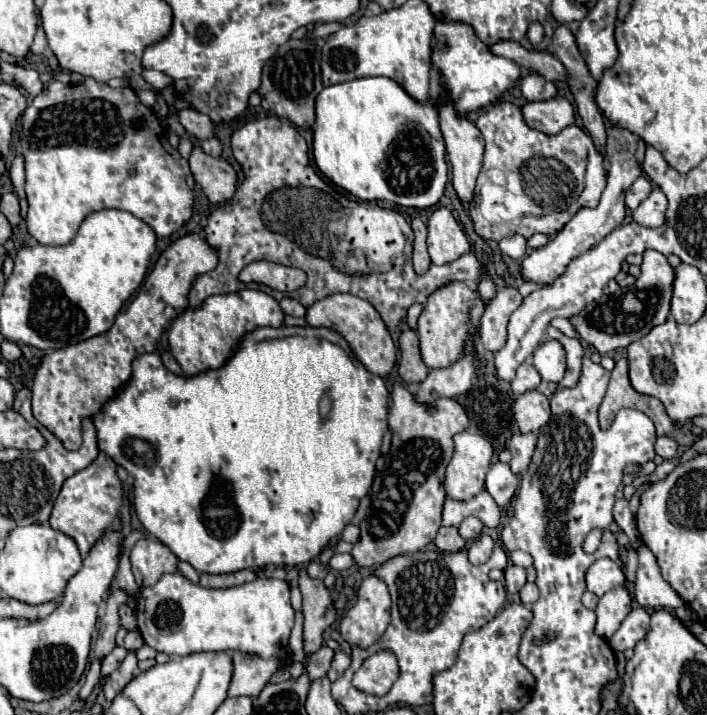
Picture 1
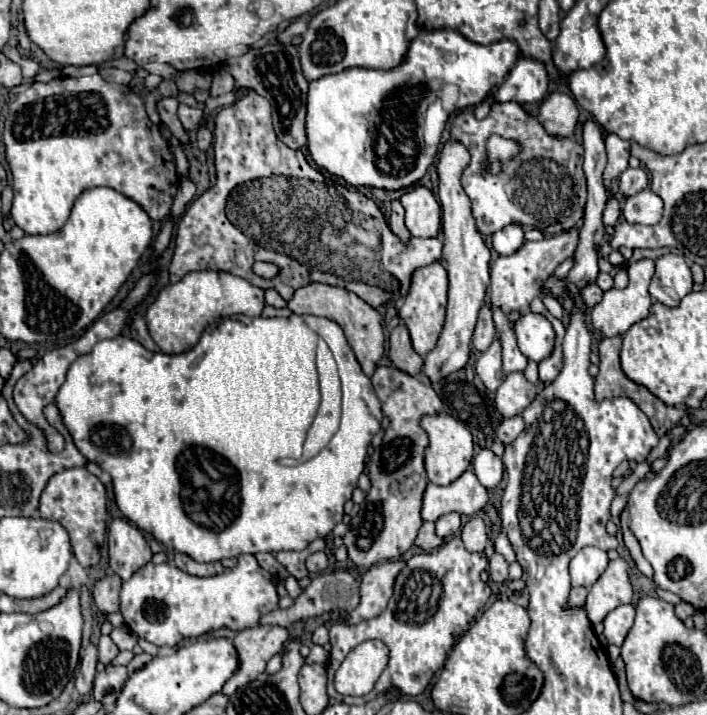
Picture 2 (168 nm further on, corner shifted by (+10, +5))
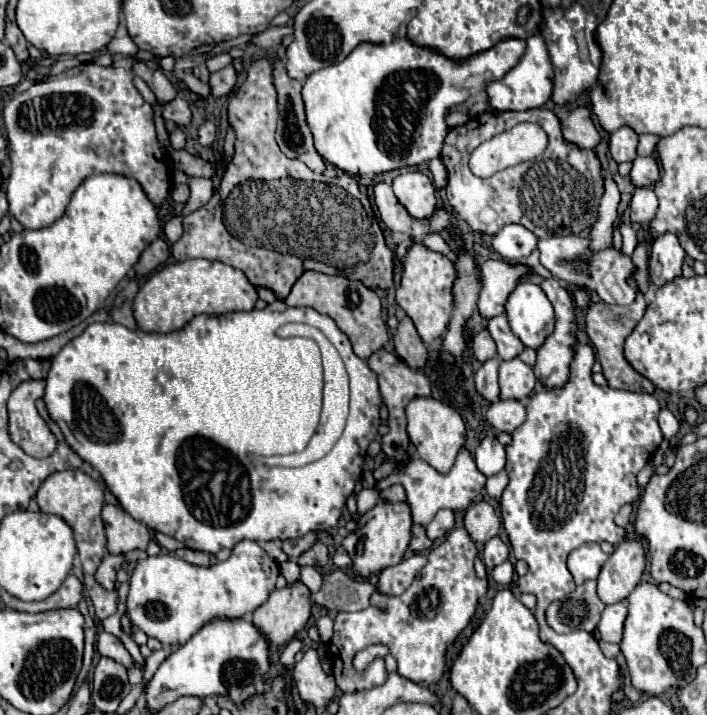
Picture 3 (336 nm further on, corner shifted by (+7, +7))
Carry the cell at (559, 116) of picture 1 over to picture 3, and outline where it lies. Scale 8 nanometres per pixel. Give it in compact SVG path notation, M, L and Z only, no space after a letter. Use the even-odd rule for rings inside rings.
M575 108L571 110L563 120L561 120L561 126L563 126L563 136L567 142L571 144L577 144L579 148L589 148L593 150L601 136L591 120L591 112L587 108Z

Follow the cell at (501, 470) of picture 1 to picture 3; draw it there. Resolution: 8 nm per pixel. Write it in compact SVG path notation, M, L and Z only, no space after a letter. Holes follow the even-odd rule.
M485 436L475 450L475 464L485 476L493 476L505 468L505 448L495 436Z

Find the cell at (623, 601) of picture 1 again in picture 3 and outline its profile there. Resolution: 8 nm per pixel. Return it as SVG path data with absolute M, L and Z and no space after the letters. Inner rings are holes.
M623 540L603 564L597 578L597 594L605 604L625 600L641 582L645 570L645 550L639 540Z

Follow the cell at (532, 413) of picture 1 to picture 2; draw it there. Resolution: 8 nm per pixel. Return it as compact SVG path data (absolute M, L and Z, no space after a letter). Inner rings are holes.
M522 372L508 374L502 386L496 390L495 407L504 418L512 418L514 414L522 414L530 402L536 398L536 386L526 380Z

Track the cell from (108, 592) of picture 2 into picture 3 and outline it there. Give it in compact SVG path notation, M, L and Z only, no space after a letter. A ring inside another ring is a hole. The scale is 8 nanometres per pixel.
M105 556L103 562L101 562L101 566L97 568L95 578L97 578L97 582L99 582L103 588L113 590L113 588L115 588L115 580L117 580L117 570L119 570L119 566L113 564L113 562L107 562L107 556Z

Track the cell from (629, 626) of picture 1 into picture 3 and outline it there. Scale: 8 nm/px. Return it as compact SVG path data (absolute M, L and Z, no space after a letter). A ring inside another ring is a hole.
M617 602L617 604L607 606L607 608L603 610L601 624L597 626L597 630L601 628L601 638L607 640L607 642L619 644L619 642L621 642L621 636L623 636L625 616L627 616L627 606L625 606L625 602Z

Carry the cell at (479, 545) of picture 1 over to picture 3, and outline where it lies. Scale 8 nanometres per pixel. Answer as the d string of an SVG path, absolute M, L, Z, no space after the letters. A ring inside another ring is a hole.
M477 502L467 508L465 530L469 532L473 542L485 544L487 540L491 540L493 536L499 534L499 528L501 528L501 520L497 518L491 504Z

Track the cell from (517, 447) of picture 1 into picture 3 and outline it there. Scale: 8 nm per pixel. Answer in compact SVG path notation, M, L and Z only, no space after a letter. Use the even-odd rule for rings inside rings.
M501 400L497 404L491 404L485 420L497 428L499 432L513 432L525 422L525 402L521 400Z

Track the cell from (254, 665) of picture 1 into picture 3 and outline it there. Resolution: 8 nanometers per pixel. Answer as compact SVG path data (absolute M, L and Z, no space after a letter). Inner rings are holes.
M297 580L281 590L273 590L253 612L253 624L267 636L271 650L275 652L307 626L309 616L311 592L301 580Z

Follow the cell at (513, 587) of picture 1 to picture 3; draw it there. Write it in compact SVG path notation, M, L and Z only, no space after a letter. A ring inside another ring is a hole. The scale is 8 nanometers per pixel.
M499 536L491 538L491 540L485 544L483 552L481 552L481 560L483 560L483 564L487 566L487 570L495 568L497 564L505 562L507 558L509 558L509 548L505 546L505 542L503 542Z

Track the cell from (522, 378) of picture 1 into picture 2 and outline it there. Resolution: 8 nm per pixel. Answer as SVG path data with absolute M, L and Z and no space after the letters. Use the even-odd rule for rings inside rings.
M494 310L494 324L496 330L502 338L502 360L504 360L504 374L512 374L512 372L524 372L528 366L526 356L518 350L516 344L516 336L508 326L506 314L502 314L502 310Z

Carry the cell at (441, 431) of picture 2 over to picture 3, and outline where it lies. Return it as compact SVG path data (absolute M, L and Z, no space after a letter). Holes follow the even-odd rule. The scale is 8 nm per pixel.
M417 398L411 400L405 408L407 414L407 434L409 440L415 444L421 460L425 460L429 466L439 470L441 474L449 472L449 468L455 464L455 458L459 450L465 446L465 424L459 412L441 400L435 398Z

